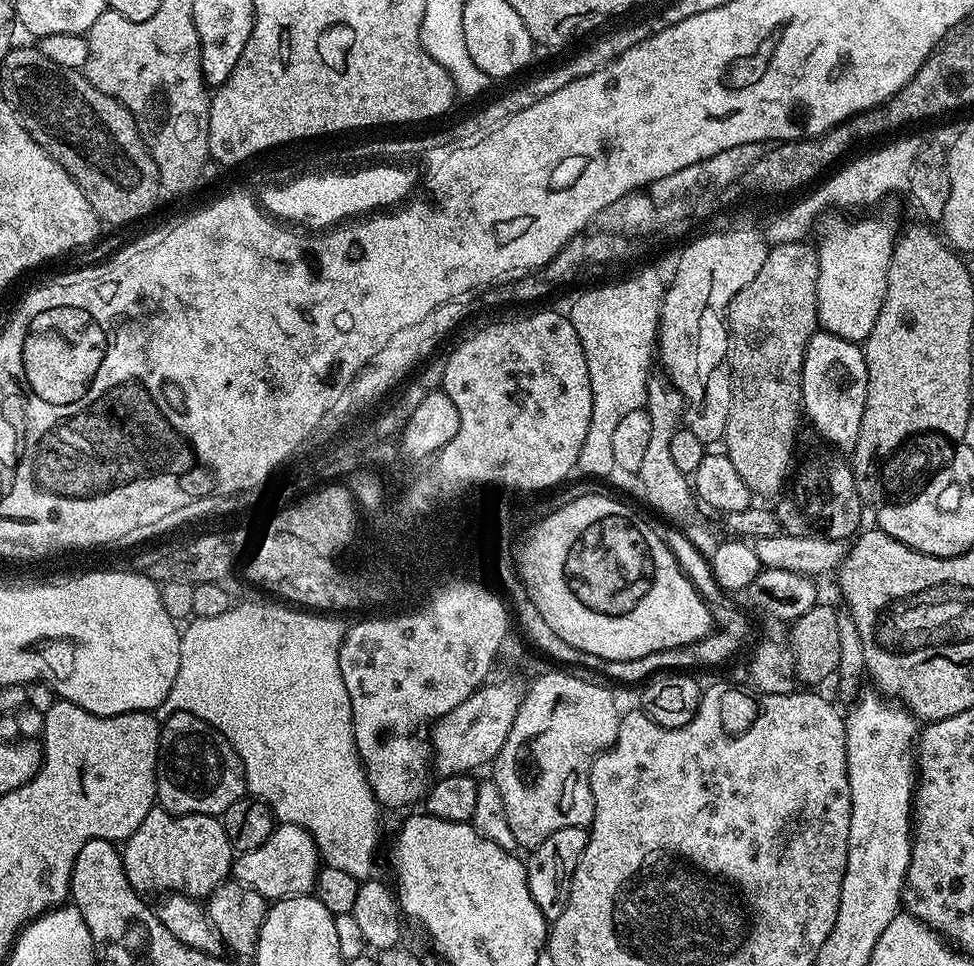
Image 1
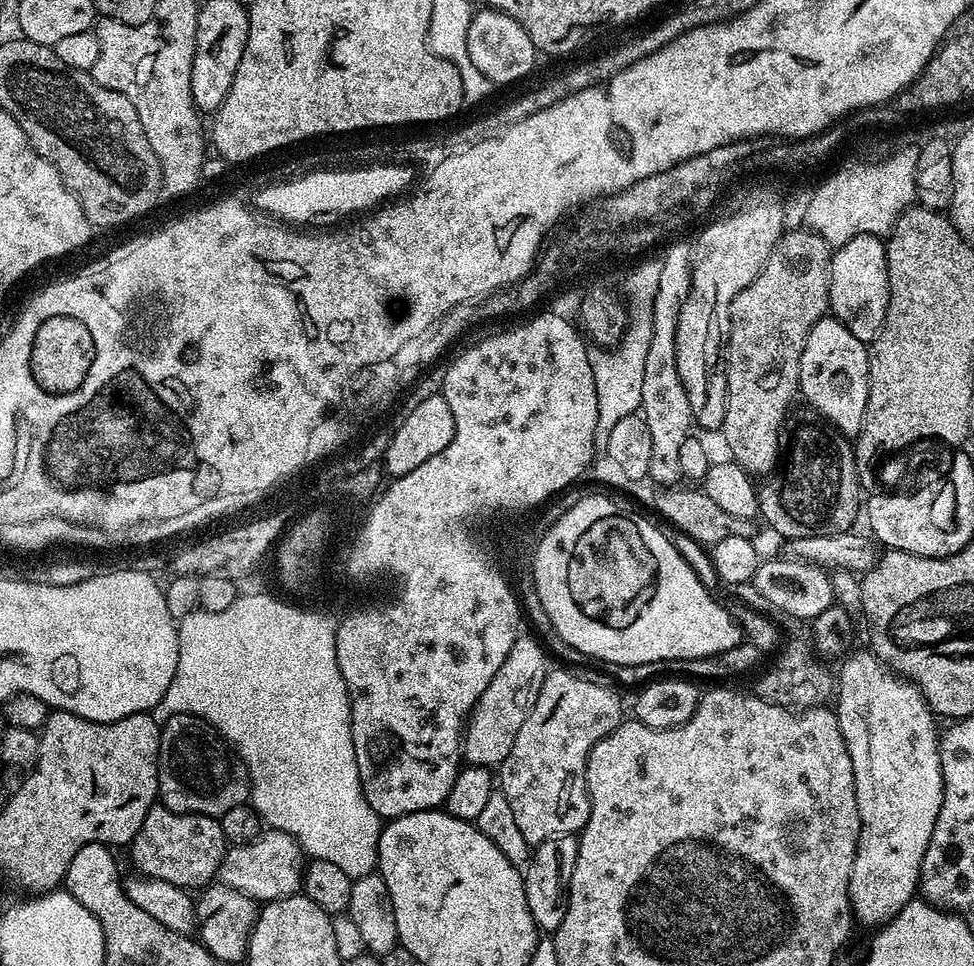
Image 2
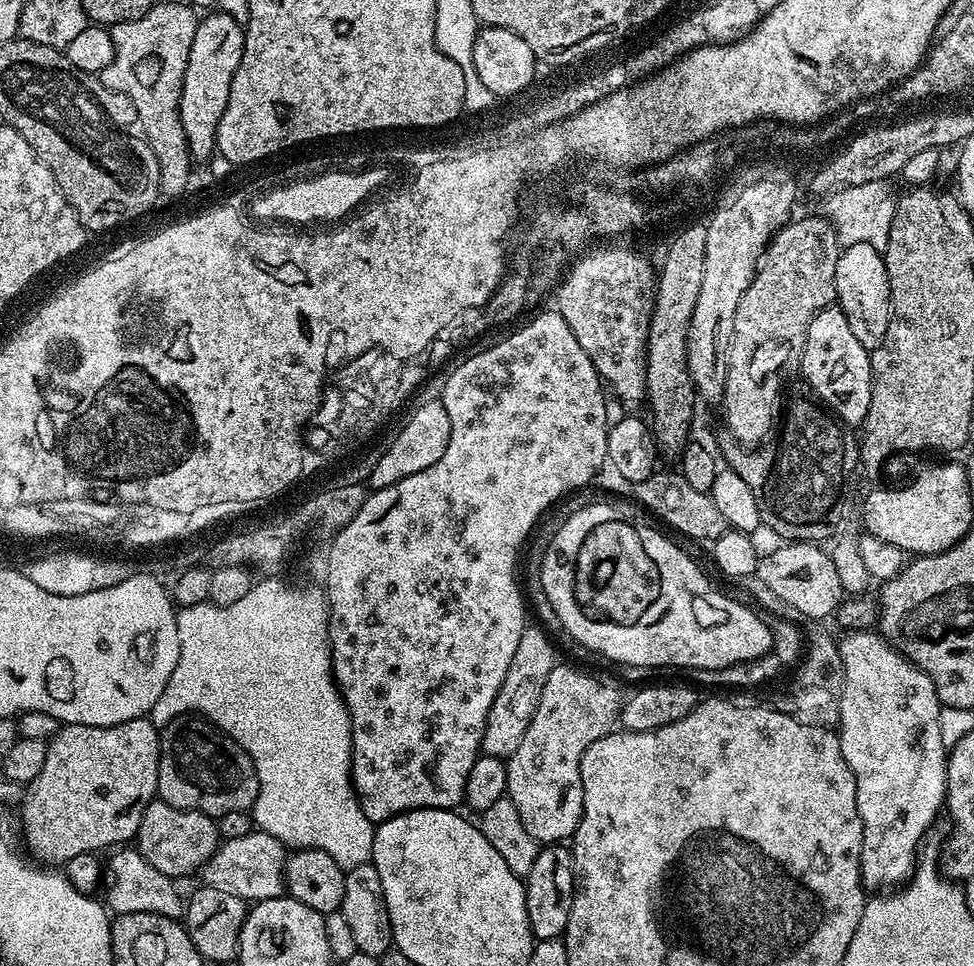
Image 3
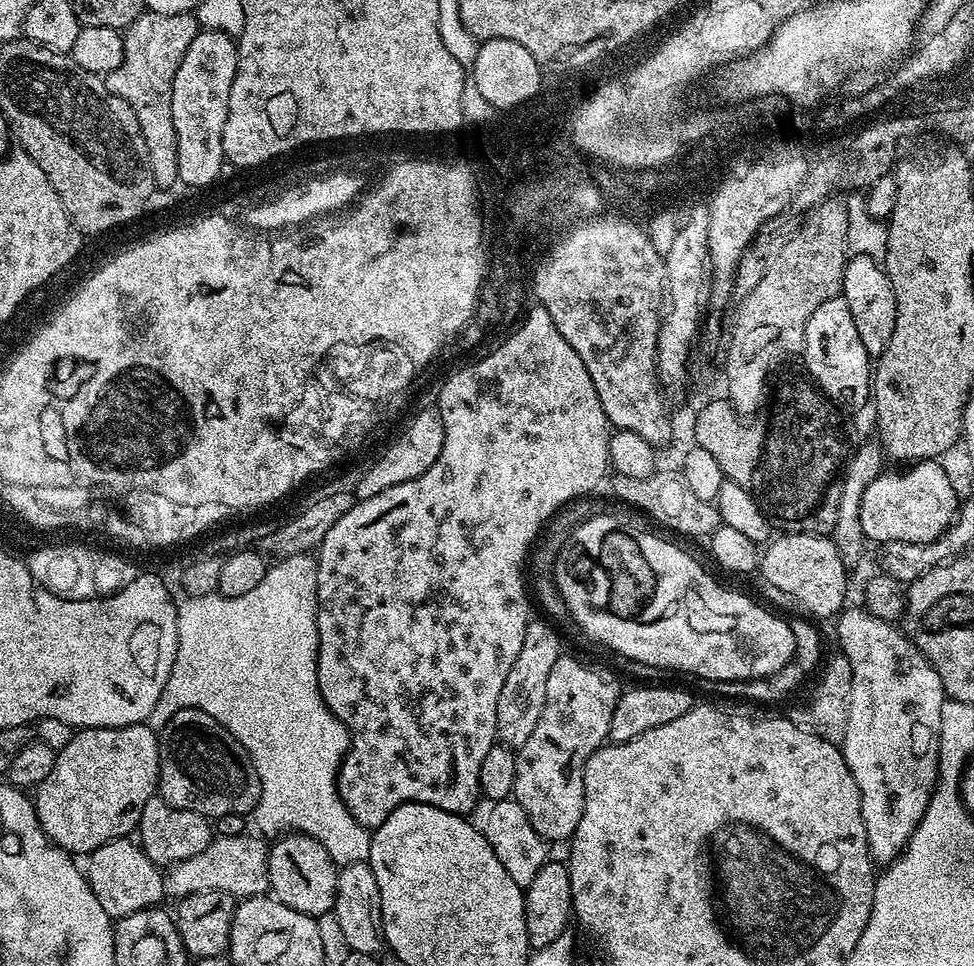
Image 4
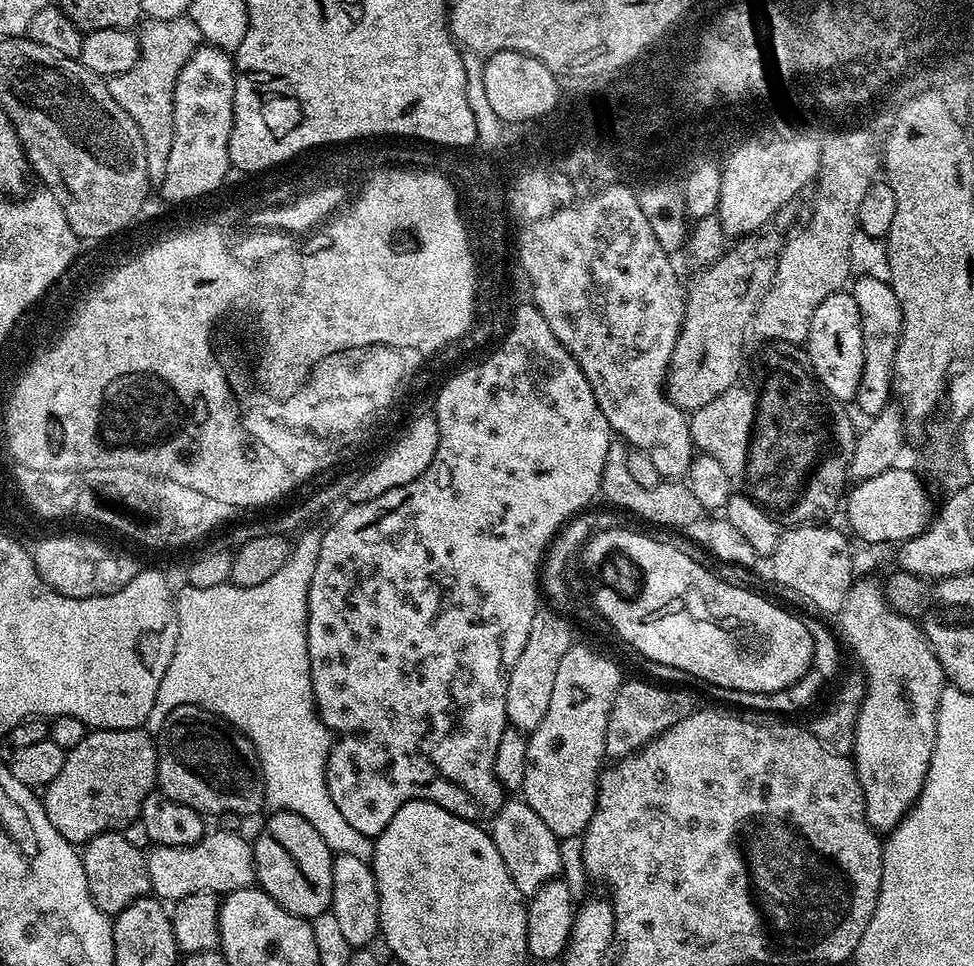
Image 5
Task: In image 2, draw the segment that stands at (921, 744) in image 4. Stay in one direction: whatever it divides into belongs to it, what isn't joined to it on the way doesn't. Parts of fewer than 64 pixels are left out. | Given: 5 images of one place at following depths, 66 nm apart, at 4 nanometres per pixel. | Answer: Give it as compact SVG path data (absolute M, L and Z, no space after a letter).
M849 651L843 657L840 693L836 696L834 711L854 766L860 819L856 857L848 883L848 901L852 904L852 915L859 923L861 920L864 924L883 926L917 895L922 858L944 796L944 779L941 776L938 728L936 732L938 720L928 709L924 695L907 676L897 676L873 652L863 651Z

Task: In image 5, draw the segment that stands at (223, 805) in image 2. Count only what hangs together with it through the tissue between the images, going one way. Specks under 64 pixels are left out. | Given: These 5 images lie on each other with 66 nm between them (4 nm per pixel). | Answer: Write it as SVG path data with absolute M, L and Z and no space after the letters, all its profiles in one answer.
M193 704L170 710L162 730L155 733L156 782L166 798L215 818L233 812L245 818L265 807L260 759L247 736L225 720Z

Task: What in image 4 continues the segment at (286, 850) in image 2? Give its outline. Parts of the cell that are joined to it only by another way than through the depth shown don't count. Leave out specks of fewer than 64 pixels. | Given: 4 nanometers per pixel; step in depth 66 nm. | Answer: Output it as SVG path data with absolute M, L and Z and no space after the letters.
M217 835L208 843L206 850L202 850L202 854L194 854L194 858L186 858L182 862L171 865L166 872L167 891L171 895L173 892L173 897L176 898L206 890L222 890L237 898L265 895L269 891L269 845L259 835L256 835L257 837L248 835Z

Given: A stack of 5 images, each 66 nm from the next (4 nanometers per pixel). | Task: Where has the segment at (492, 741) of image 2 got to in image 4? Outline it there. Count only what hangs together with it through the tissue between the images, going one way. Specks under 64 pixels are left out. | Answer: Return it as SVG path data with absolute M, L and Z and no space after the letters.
M529 619L522 651L514 661L514 666L510 666L510 674L506 674L502 694L498 694L496 734L499 743L513 750L522 747L526 738L530 738L534 726L538 726L538 718L542 718L542 706L546 706L546 682L550 678L550 670L562 655L560 636L552 629L555 627L547 619L539 619Z

